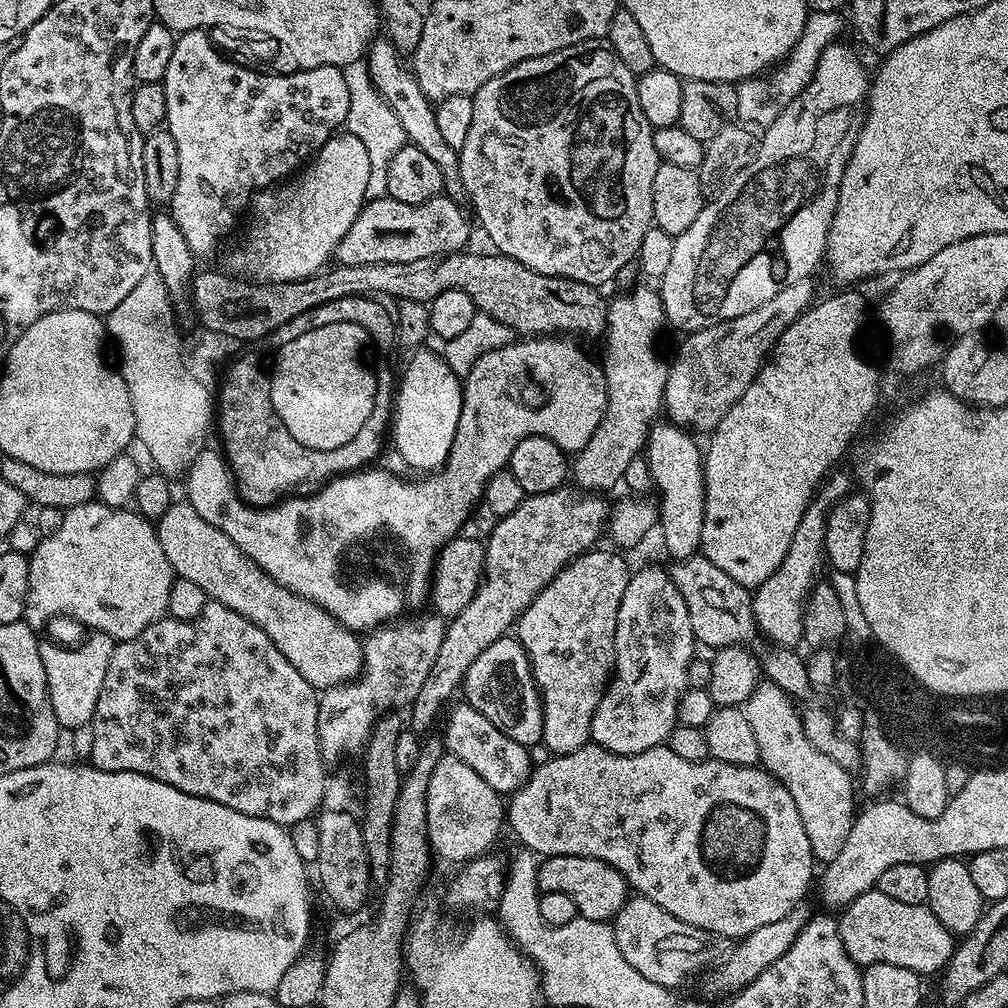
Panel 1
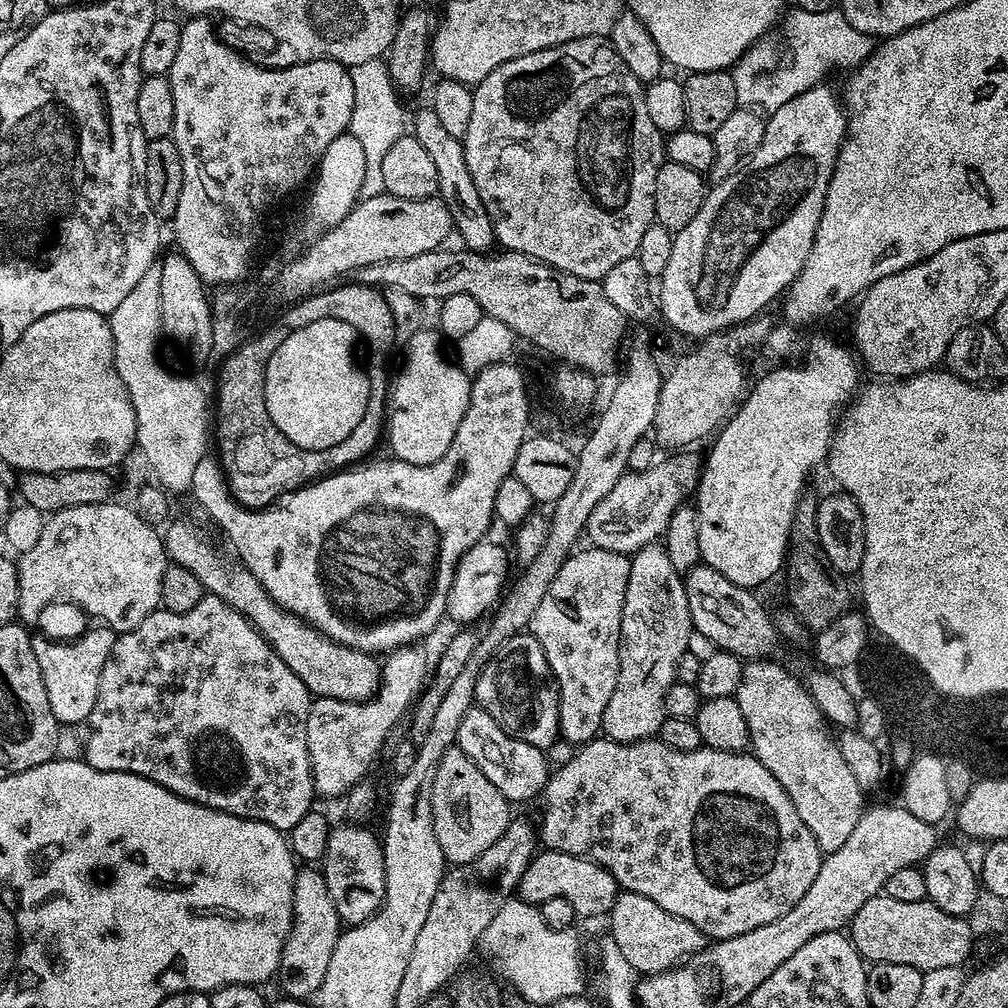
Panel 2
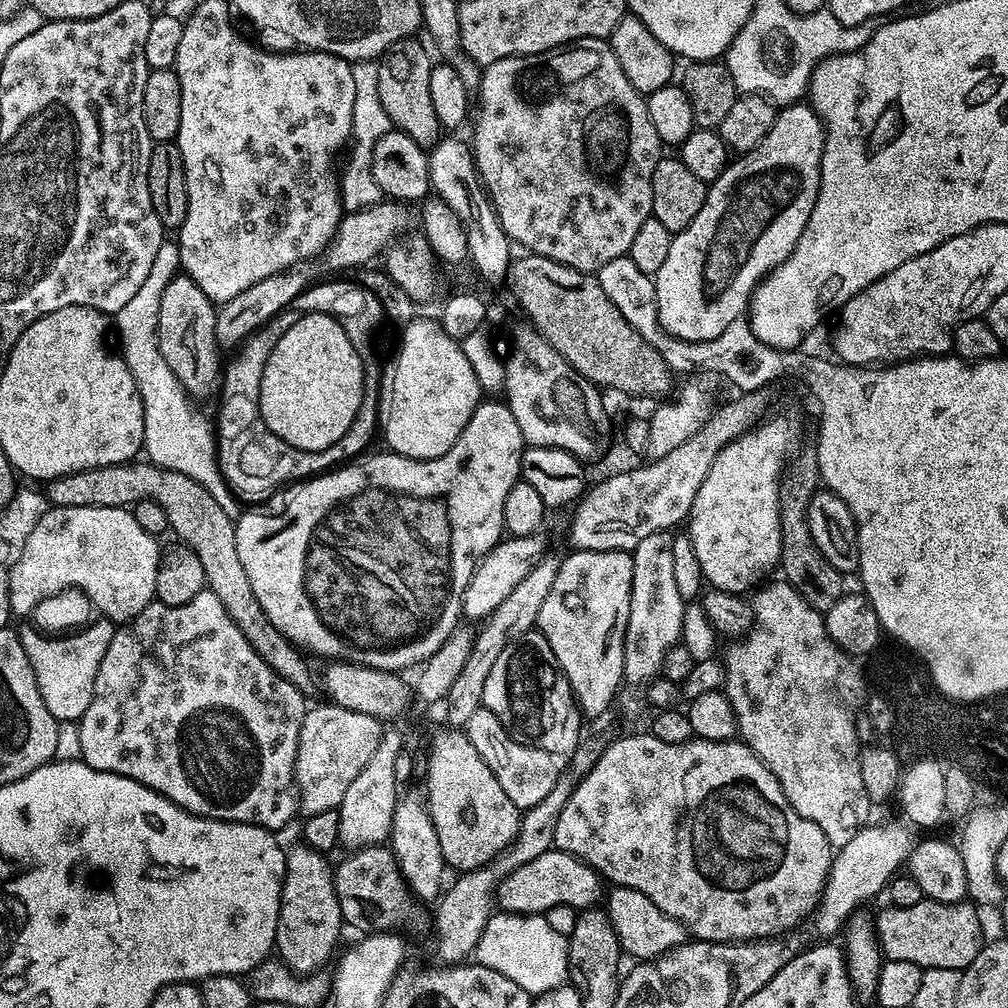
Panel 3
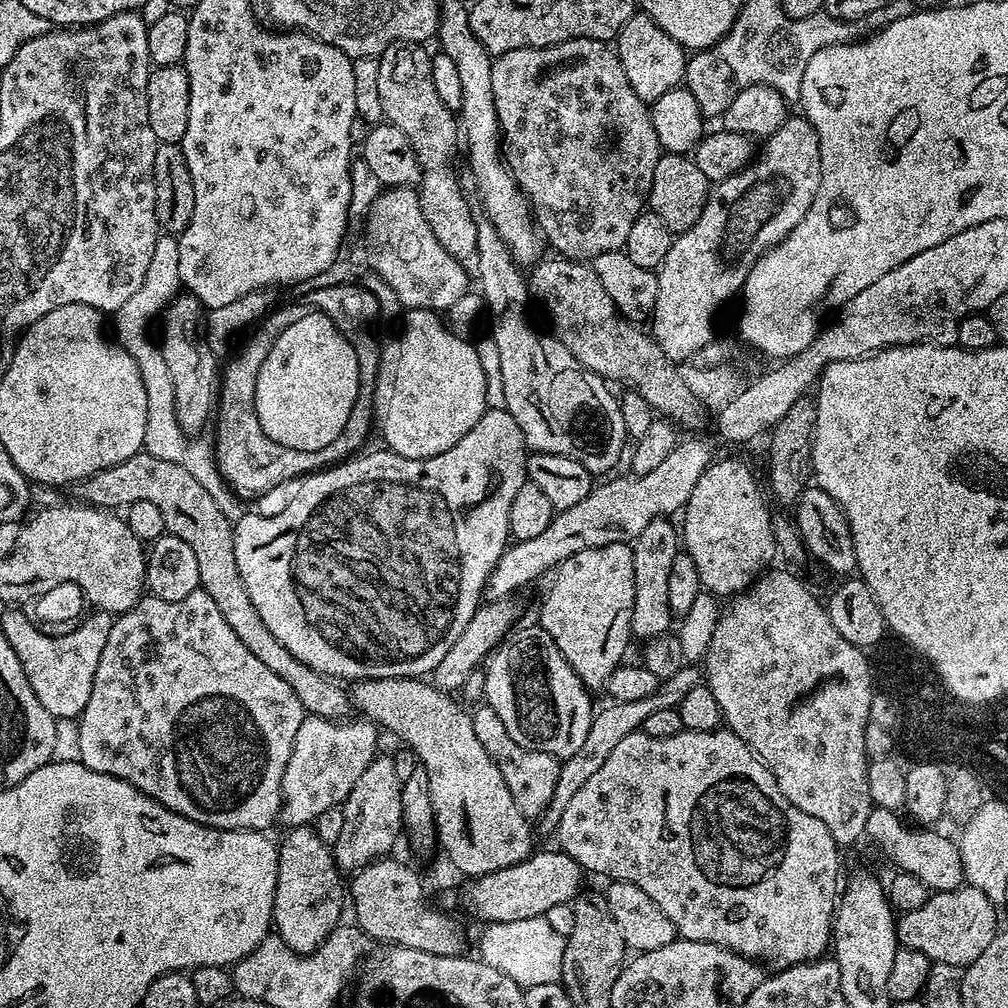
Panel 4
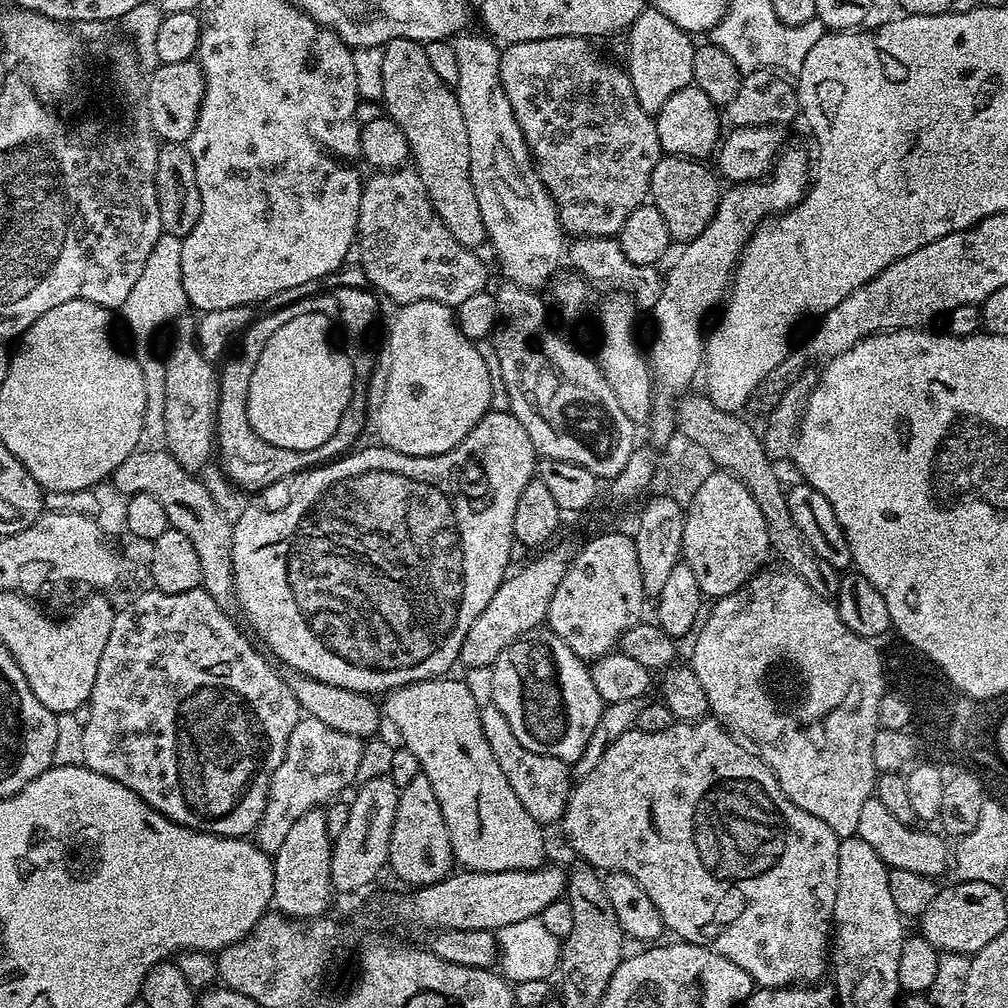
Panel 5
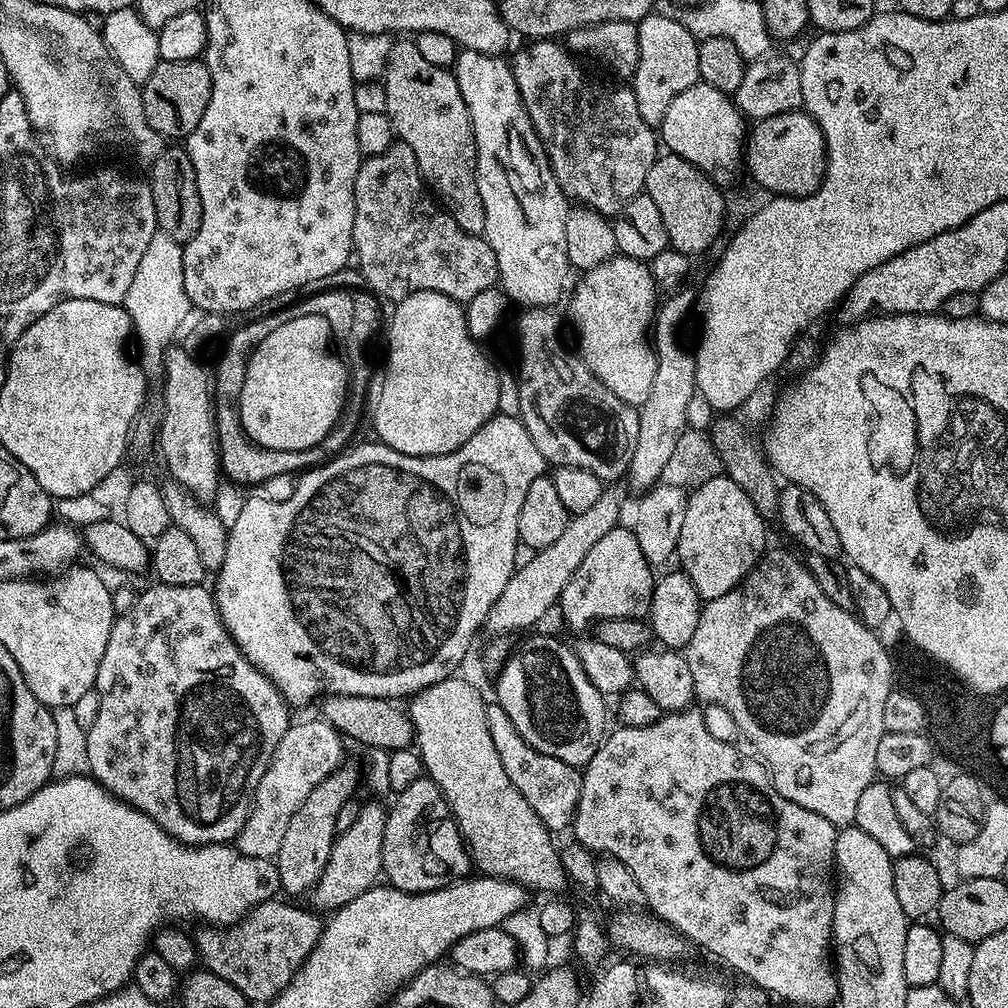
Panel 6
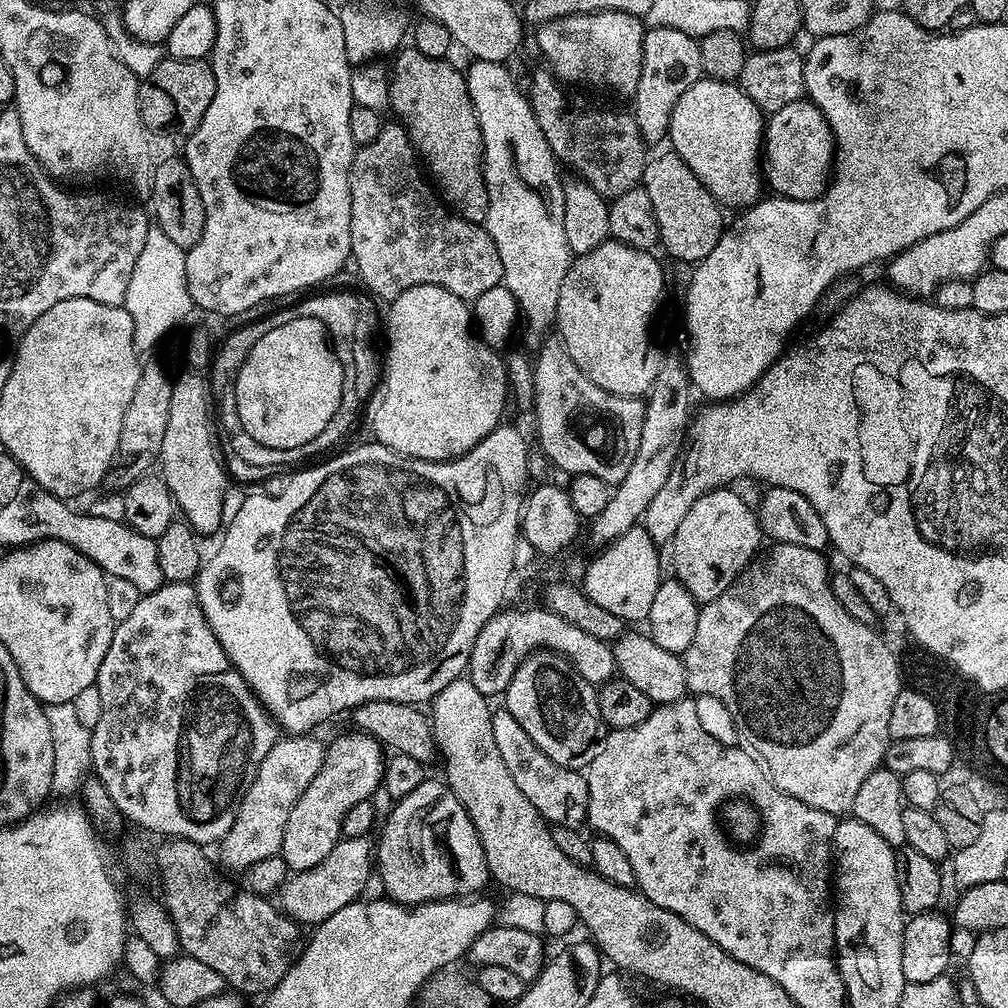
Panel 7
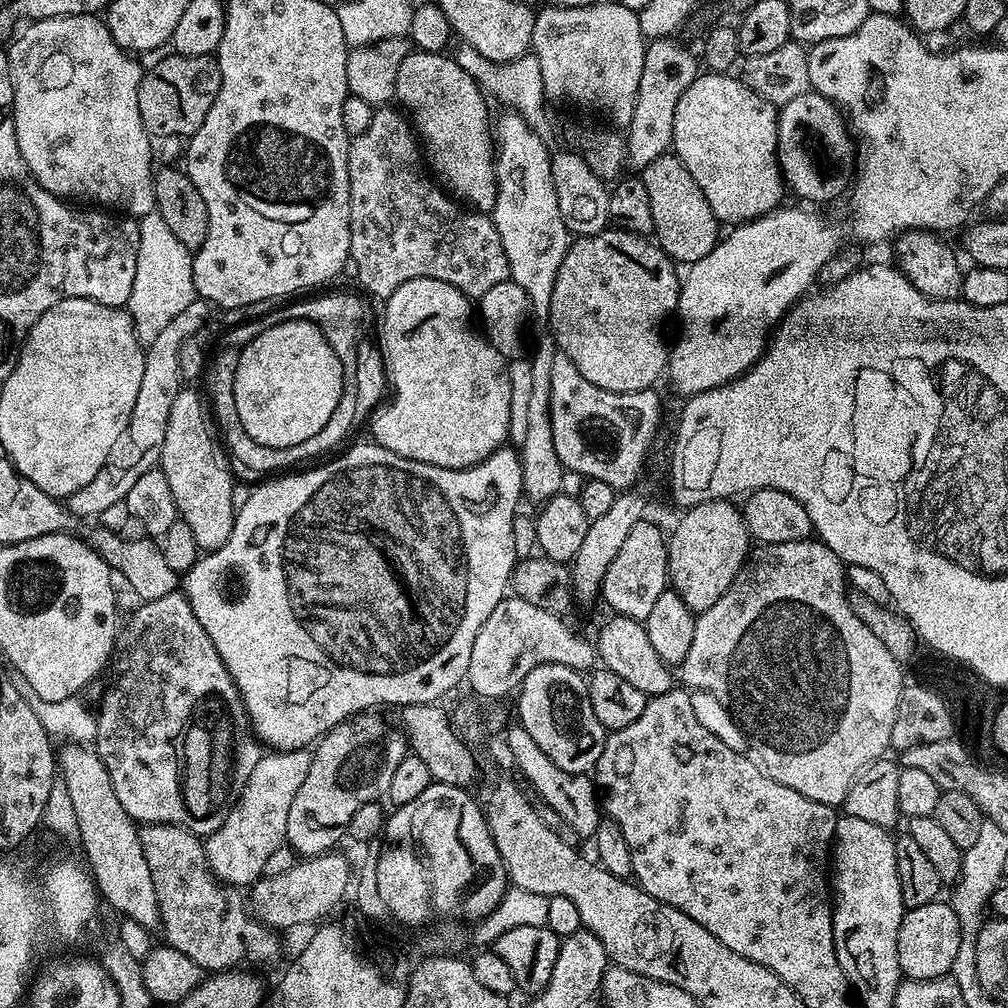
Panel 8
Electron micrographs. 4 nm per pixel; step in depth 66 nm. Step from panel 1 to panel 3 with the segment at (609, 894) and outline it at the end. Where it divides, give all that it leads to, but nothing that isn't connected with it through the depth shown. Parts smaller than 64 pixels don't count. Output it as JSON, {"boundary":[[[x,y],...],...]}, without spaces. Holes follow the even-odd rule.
{"boundary":[[[550,850],[546,854],[538,854],[538,858],[526,862],[526,866],[518,866],[514,874],[506,877],[496,887],[496,904],[505,912],[534,916],[550,910],[550,906],[570,906],[577,910],[595,908],[601,903],[600,873],[582,862],[569,852]]]}

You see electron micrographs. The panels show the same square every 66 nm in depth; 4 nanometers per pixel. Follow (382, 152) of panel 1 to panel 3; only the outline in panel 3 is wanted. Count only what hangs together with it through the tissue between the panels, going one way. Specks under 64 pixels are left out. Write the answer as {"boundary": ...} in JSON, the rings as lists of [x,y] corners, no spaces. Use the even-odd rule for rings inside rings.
{"boundary":[[[357,60],[352,64],[354,74],[354,114],[352,115],[351,139],[356,140],[364,160],[356,160],[348,168],[348,177],[343,177],[340,185],[340,203],[345,213],[364,211],[381,203],[385,199],[382,186],[378,186],[374,178],[372,161],[368,159],[372,155],[372,147],[387,132],[393,131],[394,125],[390,114],[386,112],[386,106],[382,106],[382,97],[378,94],[378,70],[379,63],[376,60]]]}

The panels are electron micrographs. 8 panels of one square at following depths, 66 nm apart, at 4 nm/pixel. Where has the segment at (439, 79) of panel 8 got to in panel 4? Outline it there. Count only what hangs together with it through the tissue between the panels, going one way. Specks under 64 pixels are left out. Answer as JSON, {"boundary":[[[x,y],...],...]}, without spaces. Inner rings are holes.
{"boundary":[[[400,40],[396,44],[386,46],[386,50],[378,57],[378,98],[382,102],[384,120],[389,124],[398,126],[402,134],[406,134],[406,139],[410,141],[410,146],[414,146],[414,154],[418,154],[421,173],[428,172],[432,177],[419,189],[420,205],[424,211],[426,222],[430,222],[430,230],[434,230],[434,236],[449,254],[454,254],[454,258],[465,262],[472,262],[476,259],[478,250],[478,238],[476,237],[477,217],[472,216],[472,208],[464,201],[464,196],[460,193],[460,188],[456,185],[456,180],[452,176],[440,176],[448,168],[448,163],[456,156],[456,132],[458,136],[458,120],[451,110],[442,106],[442,98],[438,98],[438,93],[434,90],[434,78],[430,78],[430,66],[432,56],[427,52],[423,43],[412,44],[409,40]]]}

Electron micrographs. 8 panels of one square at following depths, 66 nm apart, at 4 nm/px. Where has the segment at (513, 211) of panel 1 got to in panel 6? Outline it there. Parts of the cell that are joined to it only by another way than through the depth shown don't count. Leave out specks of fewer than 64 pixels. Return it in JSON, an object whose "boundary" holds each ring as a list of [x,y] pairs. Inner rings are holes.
{"boundary":[[[536,38],[525,44],[528,45],[510,60],[514,82],[518,82],[518,94],[522,94],[530,122],[544,143],[558,186],[577,205],[605,214],[619,212],[625,202],[644,192],[646,174],[650,174],[650,166],[654,166],[658,155],[658,136],[653,125],[642,122],[631,87],[624,85],[623,88],[620,82],[603,84],[600,80],[591,80],[576,61],[579,59],[563,43],[552,38]]]}

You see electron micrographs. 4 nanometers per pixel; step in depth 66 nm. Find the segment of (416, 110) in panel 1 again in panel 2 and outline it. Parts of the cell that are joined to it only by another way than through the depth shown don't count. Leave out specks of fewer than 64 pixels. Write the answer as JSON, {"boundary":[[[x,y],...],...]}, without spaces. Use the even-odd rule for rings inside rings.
{"boundary":[[[431,106],[417,110],[416,121],[413,124],[411,121],[410,128],[416,140],[422,142],[426,155],[432,159],[438,170],[438,196],[450,210],[453,229],[458,236],[460,232],[461,238],[464,239],[463,247],[470,252],[487,253],[496,244],[496,235],[490,222],[490,214],[486,214],[486,206],[482,206],[482,198],[478,198],[474,178],[470,178],[463,139],[450,134],[442,127],[442,121],[438,119],[438,114],[434,114]]]}

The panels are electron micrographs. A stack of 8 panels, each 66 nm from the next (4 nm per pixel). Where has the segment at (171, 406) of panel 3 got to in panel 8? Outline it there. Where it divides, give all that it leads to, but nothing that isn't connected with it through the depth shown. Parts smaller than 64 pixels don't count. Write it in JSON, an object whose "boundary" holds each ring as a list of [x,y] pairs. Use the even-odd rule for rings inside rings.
{"boundary":[[[151,212],[139,217],[138,223],[138,270],[134,270],[134,290],[130,290],[126,311],[132,317],[138,342],[146,346],[154,342],[154,338],[158,338],[158,334],[162,334],[162,330],[178,318],[178,314],[182,314],[192,300],[197,299],[197,295],[192,269],[193,253],[178,242],[170,226],[166,226],[162,214]]]}

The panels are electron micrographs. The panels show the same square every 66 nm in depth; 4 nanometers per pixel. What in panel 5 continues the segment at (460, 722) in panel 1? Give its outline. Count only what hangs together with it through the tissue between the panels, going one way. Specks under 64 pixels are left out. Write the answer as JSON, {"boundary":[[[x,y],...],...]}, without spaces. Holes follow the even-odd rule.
{"boundary":[[[488,702],[481,707],[482,734],[486,734],[486,742],[490,742],[490,750],[494,750],[494,758],[498,758],[498,766],[502,766],[502,774],[506,774],[506,782],[518,794],[518,802],[526,806],[526,814],[534,818],[541,826],[549,826],[563,821],[568,799],[574,787],[574,772],[569,761],[550,758],[546,754],[534,754],[534,750],[526,750],[514,738],[514,730],[510,730],[510,722],[502,715],[495,704]]]}

